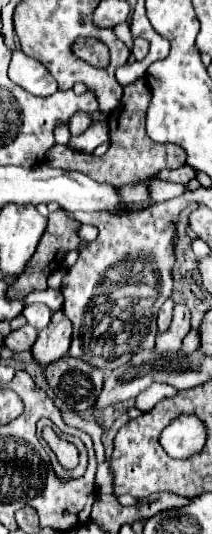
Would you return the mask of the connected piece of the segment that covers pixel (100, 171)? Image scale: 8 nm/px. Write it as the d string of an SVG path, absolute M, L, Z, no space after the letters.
M137 78L135 82L123 86L123 98L119 108L115 108L109 114L109 136L111 136L111 148L101 156L75 152L67 146L53 146L45 160L51 168L67 168L67 170L81 170L83 174L91 176L97 182L113 184L115 188L121 188L125 184L135 184L137 180L145 182L153 176L157 176L165 168L179 168L185 164L185 152L179 144L159 144L147 136L145 130L145 114L151 102L151 92L147 88L145 78Z

